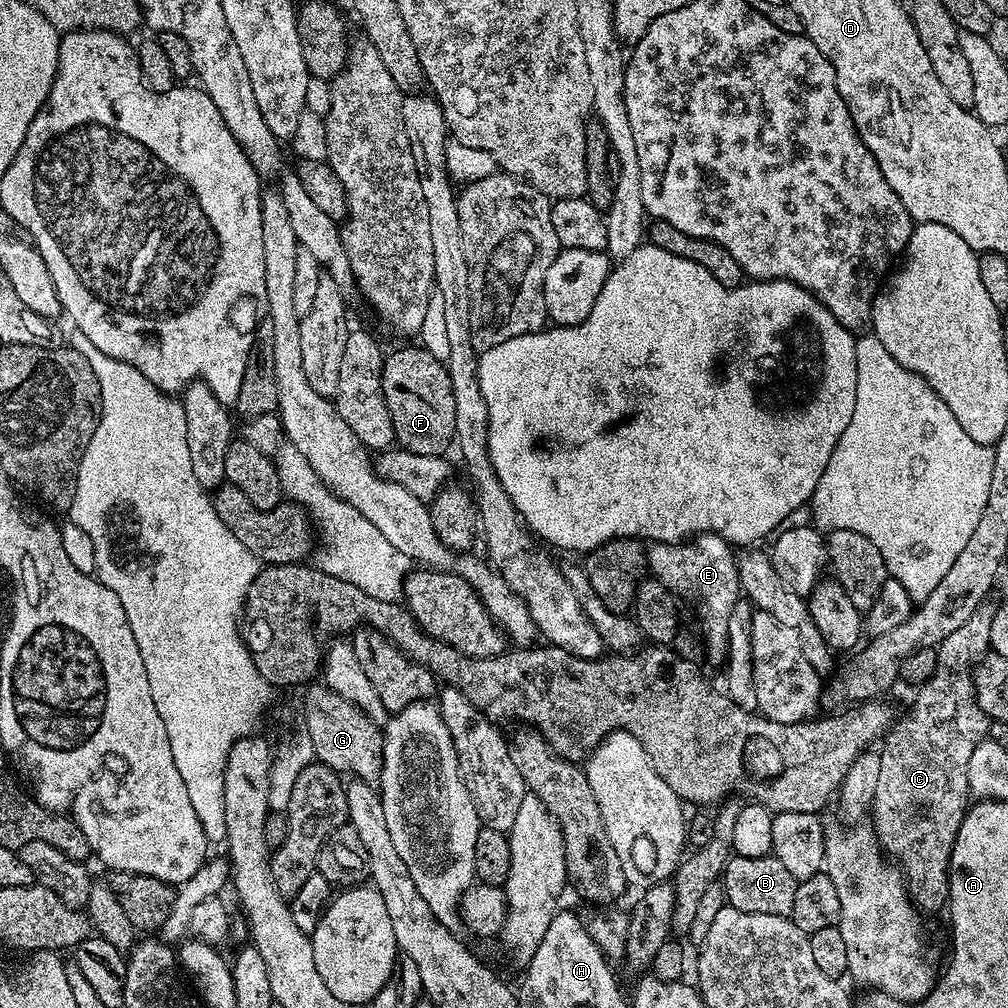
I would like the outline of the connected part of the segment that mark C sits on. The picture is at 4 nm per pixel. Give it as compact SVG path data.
M981 606L974 610L964 626L946 636L936 648L934 674L915 689L912 720L897 719L883 737L878 770L878 790L870 809L870 821L876 827L879 847L902 869L908 885L908 895L921 913L936 912L945 907L948 898L948 863L958 838L964 816L970 807L970 758L978 742L989 739L988 715L978 706L972 681L972 670L989 655L992 608Z

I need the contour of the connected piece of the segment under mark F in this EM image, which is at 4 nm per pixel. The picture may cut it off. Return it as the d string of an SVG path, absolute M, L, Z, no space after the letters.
M421 346L400 348L383 357L380 365L380 388L390 410L390 418L396 435L395 443L405 452L423 456L444 456L447 448L453 447L456 438L454 422L454 386L450 382L448 365Z

